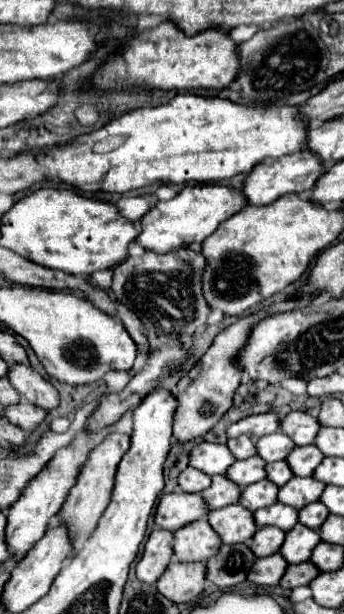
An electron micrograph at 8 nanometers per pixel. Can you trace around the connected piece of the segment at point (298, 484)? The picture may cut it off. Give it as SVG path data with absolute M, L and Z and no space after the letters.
M294 476L288 484L284 484L280 488L278 502L288 504L288 506L294 506L294 508L300 510L306 504L320 500L324 488L326 486L320 480L314 480L312 476L310 478L298 478L298 476Z

